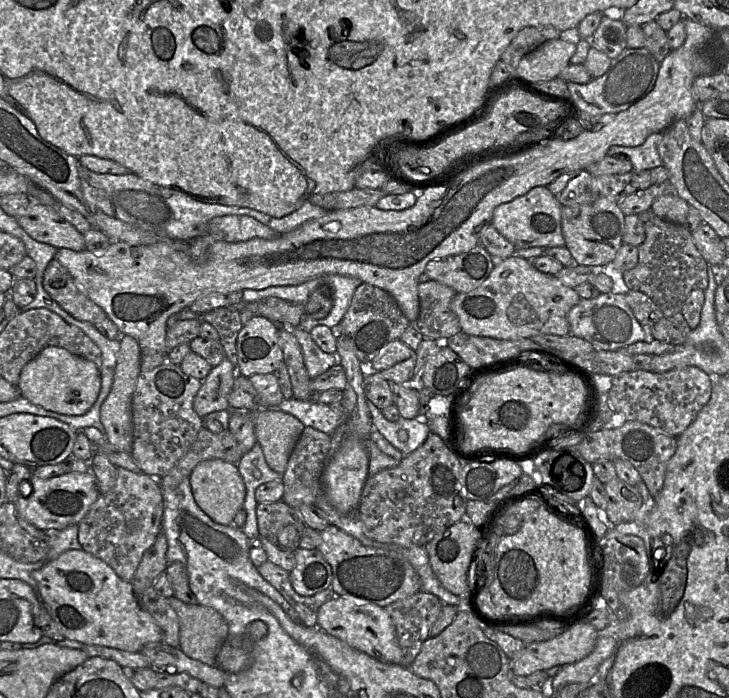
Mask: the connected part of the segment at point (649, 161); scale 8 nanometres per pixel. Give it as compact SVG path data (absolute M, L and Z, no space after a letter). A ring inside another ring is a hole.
M663 132L651 134L646 141L639 146L616 146L608 150L608 155L614 157L626 156L632 163L630 173L638 173L643 170L654 169L662 165L658 153L658 144L663 138Z

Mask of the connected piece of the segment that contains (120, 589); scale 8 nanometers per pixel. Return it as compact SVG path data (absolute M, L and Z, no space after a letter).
M68 550L32 572L44 607L67 639L87 645L140 652L150 643L162 642L162 632L142 607L132 583L122 580L101 559L81 550Z

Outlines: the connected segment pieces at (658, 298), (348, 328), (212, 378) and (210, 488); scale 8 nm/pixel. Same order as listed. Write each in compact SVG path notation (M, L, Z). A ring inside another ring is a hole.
M650 210L637 215L644 223L645 240L638 246L637 265L622 276L630 290L646 294L660 307L664 316L670 318L682 311L690 291L707 288L709 264L697 250L686 227L662 220Z
M362 282L355 290L342 321L333 330L345 335L360 363L371 362L380 349L393 340L400 339L410 325L395 299L385 290Z
M225 357L202 380L193 401L194 411L201 418L204 418L212 412L230 409L228 397L236 376L237 371L227 357Z
M220 459L204 460L188 476L195 502L214 522L231 525L236 513L243 508L246 490L236 464Z

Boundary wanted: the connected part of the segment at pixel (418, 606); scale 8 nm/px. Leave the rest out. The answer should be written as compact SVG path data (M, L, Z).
M420 590L384 607L394 625L403 666L410 668L443 605L437 596Z

